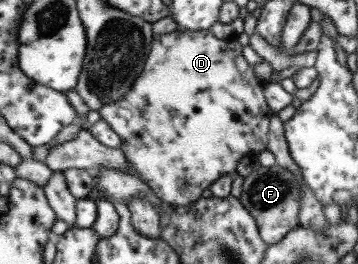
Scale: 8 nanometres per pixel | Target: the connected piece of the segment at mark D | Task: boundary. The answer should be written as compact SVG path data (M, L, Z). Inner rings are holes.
M180 29L173 33L164 35L155 35L152 51L148 56L144 66L143 74L134 82L134 85L128 90L128 93L119 99L116 103L112 102L99 109L101 119L105 119L112 129L116 130L118 135L123 139L123 145L120 147L127 155L127 158L134 164L140 178L145 179L146 184L150 185L153 192L160 199L173 206L189 206L191 203L197 202L202 198L202 191L210 189L214 183L221 178L225 178L226 174L236 174L236 167L240 163L242 157L254 158L258 153L262 153L264 149L268 149L268 131L270 131L270 119L274 115L273 109L267 100L266 91L264 91L264 83L258 79L256 81L256 73L254 67L244 59L242 48L245 44L244 39L219 39L211 29L192 31ZM188 121L196 121L202 123L204 129L188 129L186 123Z

